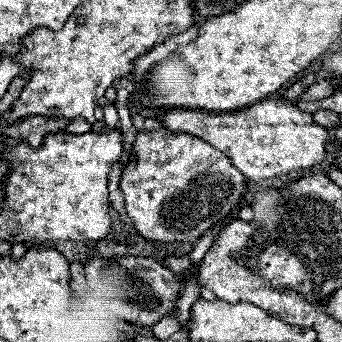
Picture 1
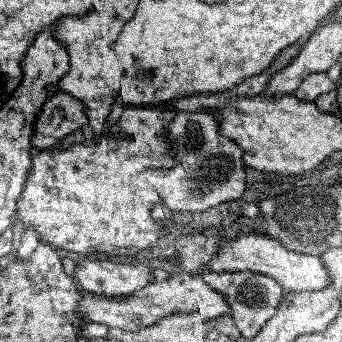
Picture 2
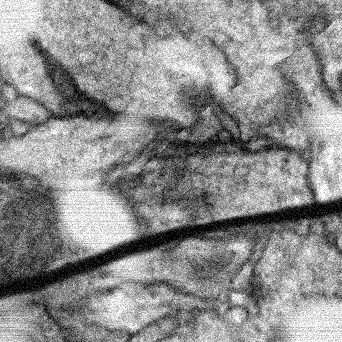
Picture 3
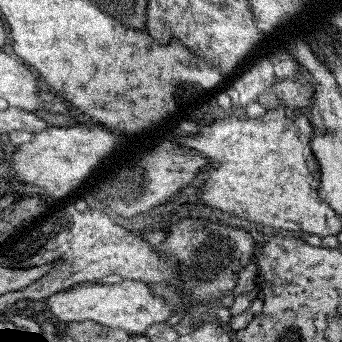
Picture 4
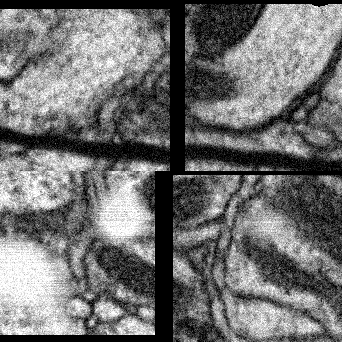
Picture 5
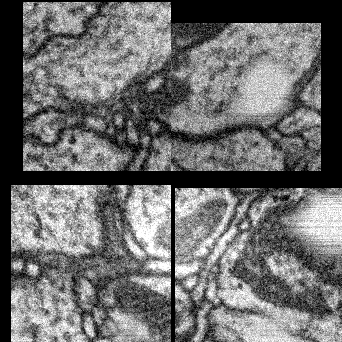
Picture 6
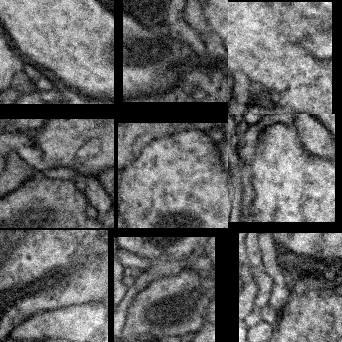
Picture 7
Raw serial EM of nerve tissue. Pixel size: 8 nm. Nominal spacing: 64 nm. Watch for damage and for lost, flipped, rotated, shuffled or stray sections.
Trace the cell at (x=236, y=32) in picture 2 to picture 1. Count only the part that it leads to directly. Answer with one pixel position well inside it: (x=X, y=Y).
(x=224, y=64)

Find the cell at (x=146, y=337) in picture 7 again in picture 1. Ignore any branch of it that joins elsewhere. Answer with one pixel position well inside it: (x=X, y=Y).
(x=141, y=290)

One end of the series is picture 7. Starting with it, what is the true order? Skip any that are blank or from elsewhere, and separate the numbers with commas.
7, 5, 6, 1, 4, 3, 2

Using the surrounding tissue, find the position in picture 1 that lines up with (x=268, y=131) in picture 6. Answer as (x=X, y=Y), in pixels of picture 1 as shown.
(x=296, y=102)

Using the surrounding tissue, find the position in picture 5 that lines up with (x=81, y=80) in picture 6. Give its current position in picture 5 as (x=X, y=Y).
(x=55, y=108)

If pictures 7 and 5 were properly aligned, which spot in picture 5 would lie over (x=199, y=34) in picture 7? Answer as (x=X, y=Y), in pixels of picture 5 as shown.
(x=149, y=65)

